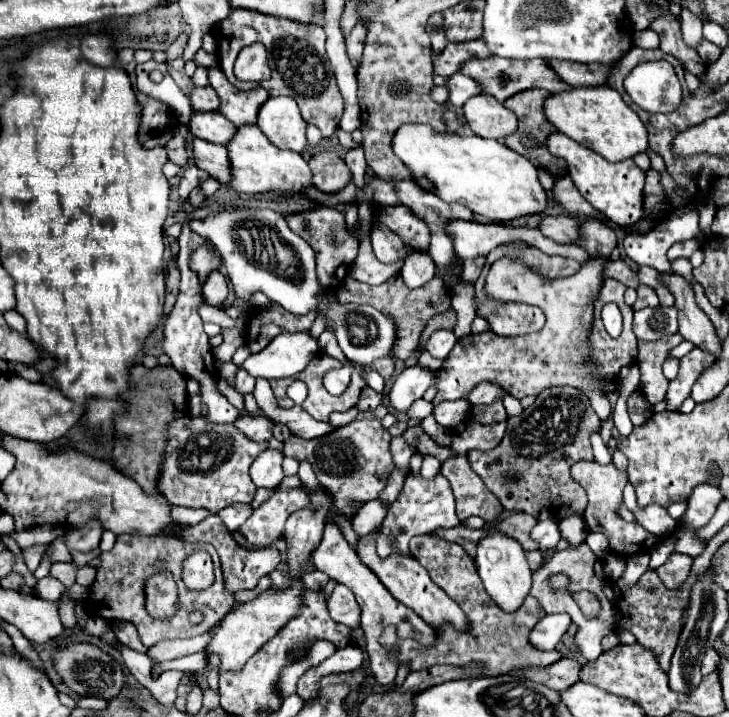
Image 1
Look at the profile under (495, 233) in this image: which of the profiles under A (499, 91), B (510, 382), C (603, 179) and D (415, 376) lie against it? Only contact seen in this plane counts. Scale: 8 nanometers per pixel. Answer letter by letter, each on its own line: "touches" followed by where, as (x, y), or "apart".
A: apart
B: touches (584, 250)
C: apart
D: apart

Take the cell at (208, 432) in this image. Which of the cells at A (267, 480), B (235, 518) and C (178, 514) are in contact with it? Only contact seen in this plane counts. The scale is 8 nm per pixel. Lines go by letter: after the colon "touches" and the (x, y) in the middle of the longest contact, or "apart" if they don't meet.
A: touches (251, 464)
B: touches (232, 504)
C: touches (190, 507)

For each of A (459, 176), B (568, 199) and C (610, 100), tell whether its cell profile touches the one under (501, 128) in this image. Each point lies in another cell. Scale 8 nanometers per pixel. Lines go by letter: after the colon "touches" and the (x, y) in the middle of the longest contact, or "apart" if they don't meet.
A: touches (486, 137)
B: apart
C: apart

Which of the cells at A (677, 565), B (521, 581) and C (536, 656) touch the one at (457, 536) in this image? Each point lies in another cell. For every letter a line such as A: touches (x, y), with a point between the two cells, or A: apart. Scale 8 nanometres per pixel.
A: apart
B: touches (478, 541)
C: touches (453, 541)

